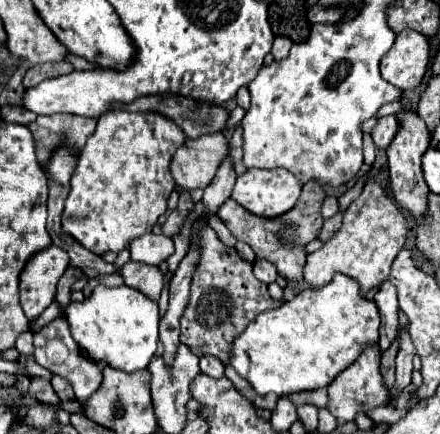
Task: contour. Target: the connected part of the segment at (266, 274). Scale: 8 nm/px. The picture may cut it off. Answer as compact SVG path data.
M255 259L253 261L253 273L263 283L273 283L277 279L277 269L273 267L273 263L263 261L263 259Z

